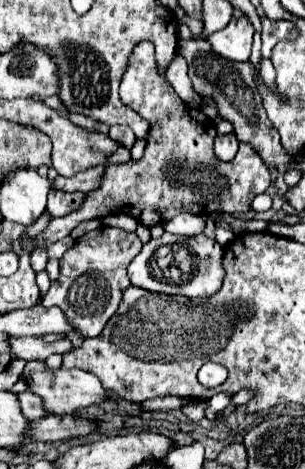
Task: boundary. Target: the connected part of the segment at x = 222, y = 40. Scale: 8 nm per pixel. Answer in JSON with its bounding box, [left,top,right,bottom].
[208,16,254,62]

